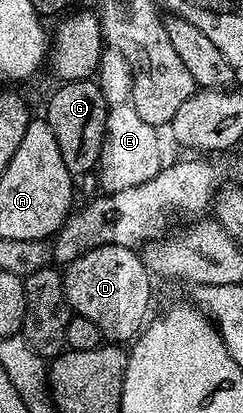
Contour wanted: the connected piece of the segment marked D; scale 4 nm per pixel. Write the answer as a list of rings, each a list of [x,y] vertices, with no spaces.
[[[103,245],[94,251],[86,251],[86,255],[82,255],[77,261],[73,261],[63,270],[63,274],[66,299],[73,314],[94,322],[98,326],[98,331],[102,331],[105,342],[128,343],[140,336],[150,317],[148,308],[152,305],[153,278],[144,265],[143,256],[136,249],[127,249],[117,245]]]

